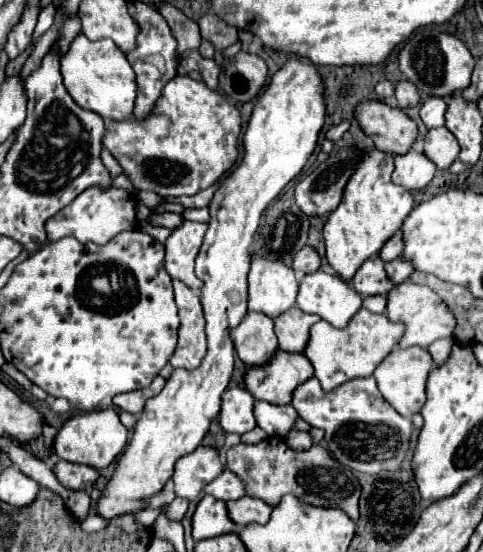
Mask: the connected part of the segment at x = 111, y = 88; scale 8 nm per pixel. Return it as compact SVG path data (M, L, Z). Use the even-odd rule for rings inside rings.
M83 33L77 35L65 55L61 57L61 75L69 95L83 109L95 111L105 119L127 119L133 115L137 95L135 73L125 59L125 53L111 43L111 39L89 41Z

